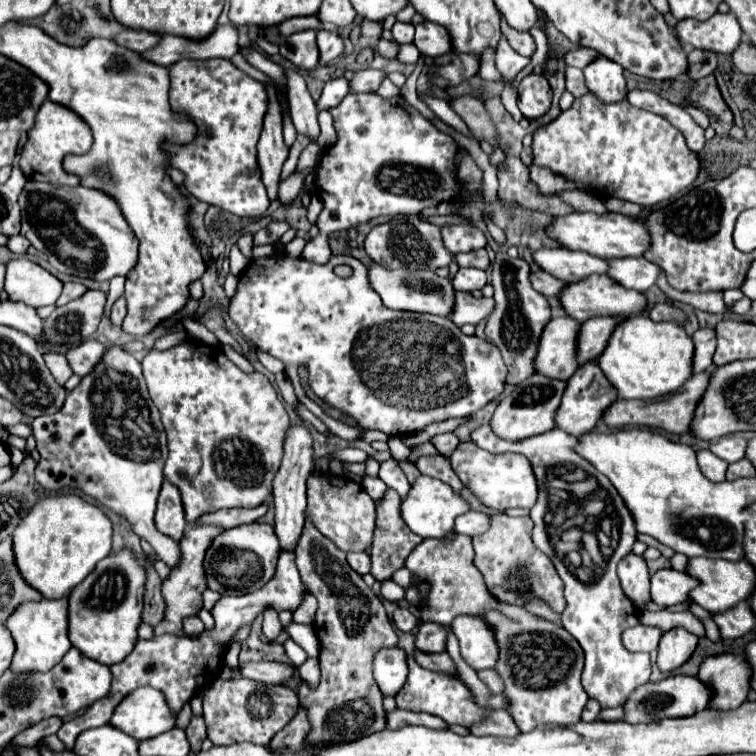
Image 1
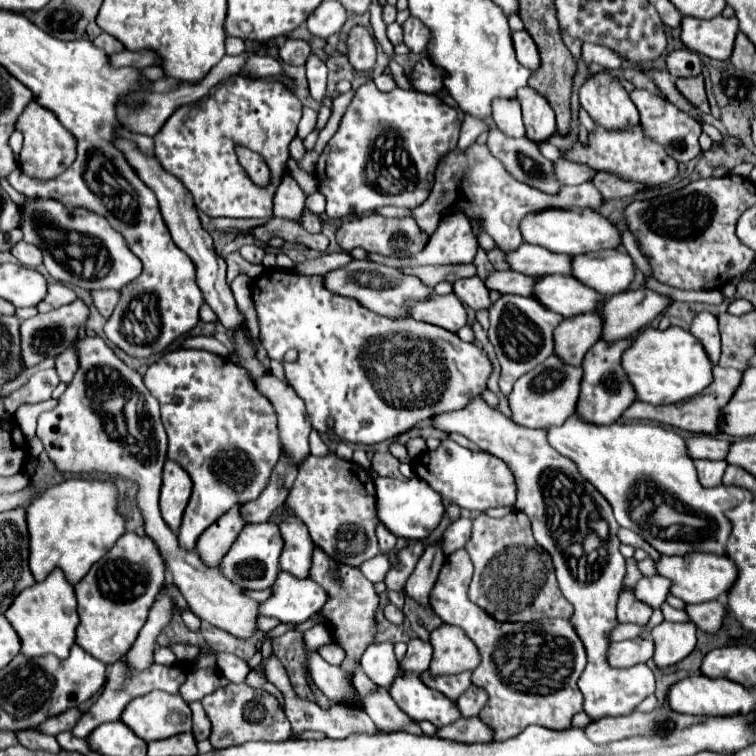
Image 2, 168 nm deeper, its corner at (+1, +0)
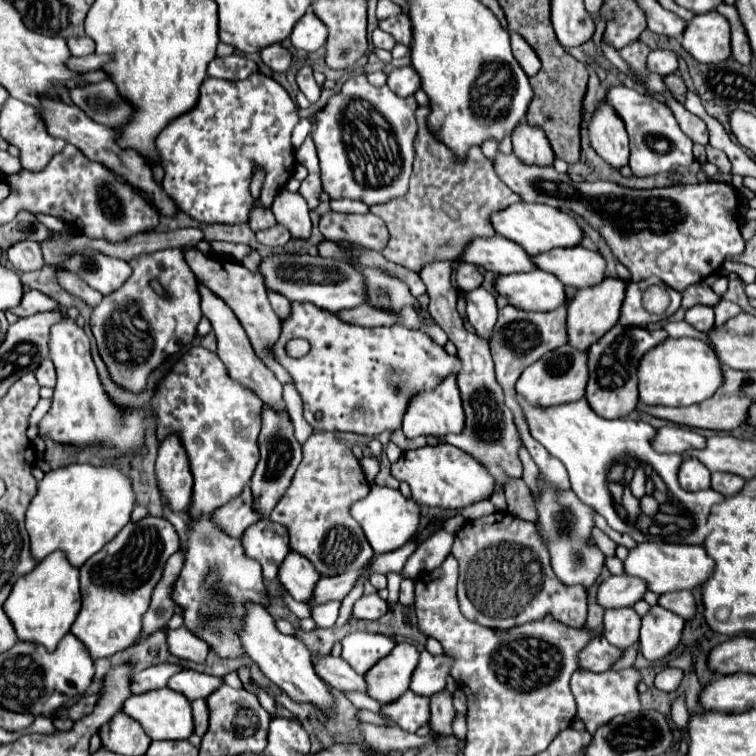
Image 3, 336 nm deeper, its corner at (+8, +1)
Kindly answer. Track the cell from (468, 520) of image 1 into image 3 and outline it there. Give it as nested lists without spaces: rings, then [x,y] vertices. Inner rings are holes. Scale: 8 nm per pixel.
[[[435,531],[429,539],[421,541],[417,545],[417,549],[413,551],[413,555],[407,559],[407,563],[401,571],[403,577],[415,579],[415,577],[439,567],[443,563],[443,559],[451,553],[453,541],[455,541],[455,535],[451,535],[447,531]]]

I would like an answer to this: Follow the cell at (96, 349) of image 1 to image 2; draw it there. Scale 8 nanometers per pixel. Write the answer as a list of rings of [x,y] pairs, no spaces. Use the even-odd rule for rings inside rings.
[[[66,348],[58,358],[56,358],[56,372],[58,372],[58,378],[60,382],[70,382],[74,372],[76,372],[76,356],[74,356],[74,350],[72,348]]]

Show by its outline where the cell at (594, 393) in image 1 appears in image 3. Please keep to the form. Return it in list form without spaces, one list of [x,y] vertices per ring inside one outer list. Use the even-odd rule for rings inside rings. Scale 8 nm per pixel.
[[[615,325],[609,329],[599,341],[595,341],[587,349],[587,365],[589,365],[589,383],[585,399],[591,409],[603,419],[625,417],[635,409],[637,399],[637,365],[639,359],[655,345],[659,345],[667,337],[665,329],[647,331],[643,327],[623,327]]]

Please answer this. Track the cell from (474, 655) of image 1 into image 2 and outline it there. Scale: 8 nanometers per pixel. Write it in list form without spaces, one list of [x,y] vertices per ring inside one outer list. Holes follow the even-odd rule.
[[[438,626],[430,632],[430,644],[434,648],[434,656],[430,662],[432,676],[460,674],[466,670],[474,670],[478,666],[478,650],[470,644],[468,636],[454,626]]]

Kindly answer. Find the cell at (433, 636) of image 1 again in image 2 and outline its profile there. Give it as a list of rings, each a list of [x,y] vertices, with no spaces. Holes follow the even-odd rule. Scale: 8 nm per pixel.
[[[414,638],[408,642],[408,652],[398,664],[398,674],[416,674],[420,676],[428,670],[430,664],[430,642]]]

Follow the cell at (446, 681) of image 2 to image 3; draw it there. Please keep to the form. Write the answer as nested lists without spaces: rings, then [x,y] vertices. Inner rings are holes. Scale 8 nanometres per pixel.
[[[443,689],[431,697],[431,729],[435,733],[453,733],[451,731],[451,721],[455,717],[453,709],[453,695]]]

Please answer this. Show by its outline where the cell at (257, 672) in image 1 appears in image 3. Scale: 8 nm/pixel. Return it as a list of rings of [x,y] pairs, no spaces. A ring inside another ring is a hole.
[[[185,627],[169,631],[169,649],[173,655],[195,661],[195,663],[205,663],[207,653],[209,653],[207,643],[203,643],[203,639],[191,635],[191,631],[187,631]]]

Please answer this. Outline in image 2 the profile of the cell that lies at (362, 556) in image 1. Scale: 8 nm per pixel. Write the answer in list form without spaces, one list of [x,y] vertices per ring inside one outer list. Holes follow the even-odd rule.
[[[378,554],[374,560],[366,560],[366,564],[362,564],[360,570],[370,582],[382,582],[386,572],[390,570],[390,564],[388,564],[388,558]]]

